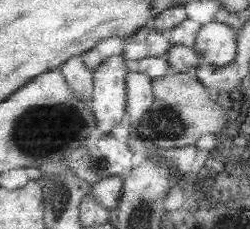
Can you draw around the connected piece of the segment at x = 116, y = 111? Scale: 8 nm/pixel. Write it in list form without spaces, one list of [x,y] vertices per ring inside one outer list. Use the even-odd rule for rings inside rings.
[[[123,53],[113,56],[95,71],[96,92],[91,106],[102,136],[111,136],[128,114],[127,76],[130,72],[125,59]]]

